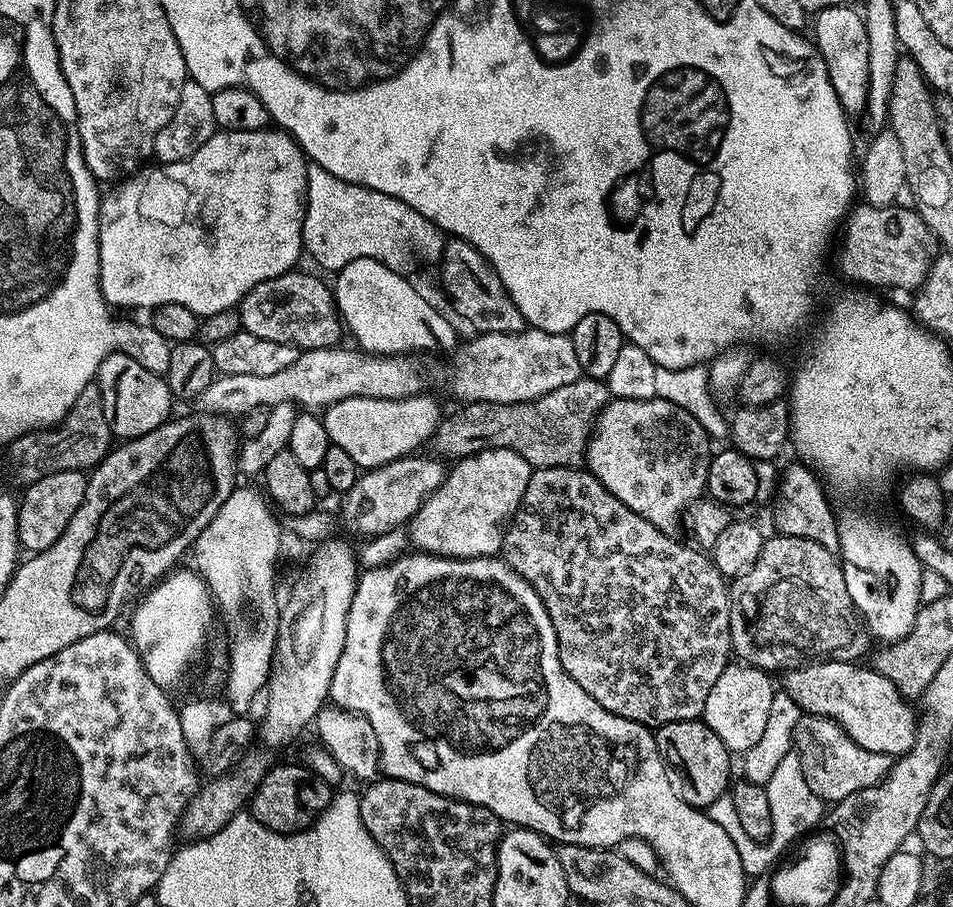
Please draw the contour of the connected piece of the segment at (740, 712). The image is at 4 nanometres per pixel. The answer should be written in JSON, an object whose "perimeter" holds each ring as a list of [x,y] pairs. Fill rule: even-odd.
{"perimeter":[[[743,662],[729,663],[722,674],[718,674],[718,682],[714,682],[710,695],[706,697],[702,719],[718,738],[722,738],[729,752],[746,753],[761,737],[762,730],[773,723],[772,703],[776,700],[776,688],[772,680],[773,677],[761,668],[752,668]]]}

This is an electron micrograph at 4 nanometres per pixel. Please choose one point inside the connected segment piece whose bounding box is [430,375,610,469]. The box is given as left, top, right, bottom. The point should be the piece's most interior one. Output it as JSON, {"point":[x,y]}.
{"point":[552,431]}

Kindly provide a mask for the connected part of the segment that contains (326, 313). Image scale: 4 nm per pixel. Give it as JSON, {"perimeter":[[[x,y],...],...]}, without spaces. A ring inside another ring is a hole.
{"perimeter":[[[300,271],[283,272],[278,278],[270,278],[258,286],[254,286],[254,290],[245,294],[244,299],[238,305],[241,329],[258,338],[267,338],[270,342],[286,342],[297,350],[331,348],[339,345],[341,343],[342,321],[340,311],[336,309],[333,289],[329,285],[327,288],[318,277]]]}

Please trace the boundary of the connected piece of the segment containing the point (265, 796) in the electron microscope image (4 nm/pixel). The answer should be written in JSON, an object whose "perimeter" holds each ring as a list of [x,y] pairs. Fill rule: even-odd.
{"perimeter":[[[303,763],[300,764],[269,767],[268,773],[252,793],[250,814],[258,822],[262,822],[262,826],[275,832],[302,832],[305,828],[312,827],[312,823],[324,813],[324,807],[332,801],[333,785],[316,776]]]}

